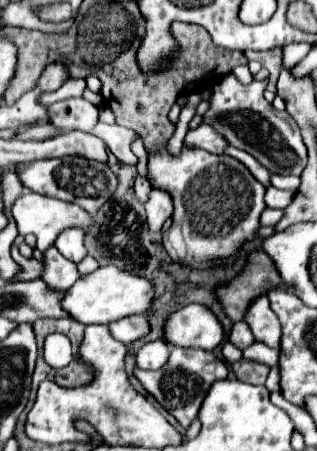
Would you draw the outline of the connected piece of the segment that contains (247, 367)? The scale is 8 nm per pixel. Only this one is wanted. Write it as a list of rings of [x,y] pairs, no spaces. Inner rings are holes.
[[[248,360],[230,364],[230,368],[236,374],[236,378],[246,382],[246,384],[264,384],[266,378],[268,378],[268,372],[270,372],[268,366],[254,364],[254,362],[248,362]]]

